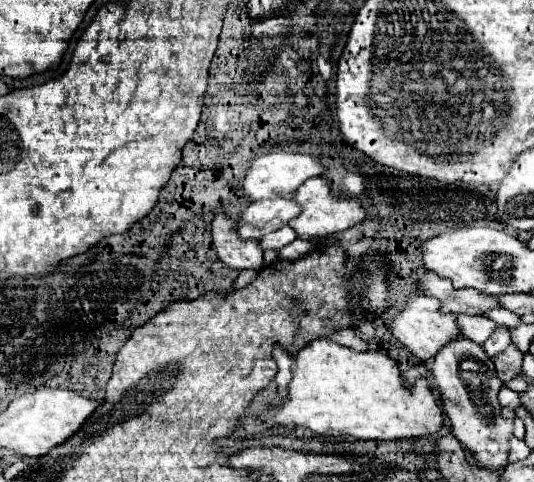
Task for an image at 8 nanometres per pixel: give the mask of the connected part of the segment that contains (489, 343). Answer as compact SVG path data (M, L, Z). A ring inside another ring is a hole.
M499 325L499 327L495 329L495 333L483 343L483 349L485 349L485 353L493 359L493 357L497 357L499 353L503 353L509 343L511 343L511 337L509 337L507 327Z

